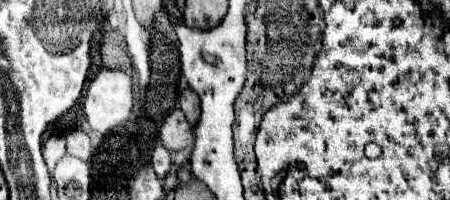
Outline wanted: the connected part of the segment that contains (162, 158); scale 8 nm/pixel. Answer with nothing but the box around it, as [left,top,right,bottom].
[151,143,171,179]

